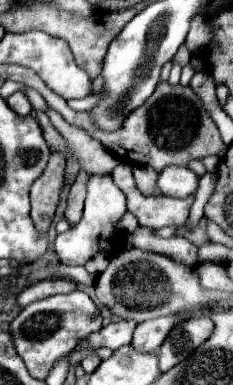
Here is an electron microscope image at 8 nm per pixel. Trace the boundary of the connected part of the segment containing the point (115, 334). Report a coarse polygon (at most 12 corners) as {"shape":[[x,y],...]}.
{"shape":[[111,322],[89,336],[93,347],[117,350],[131,342],[137,324]]}

